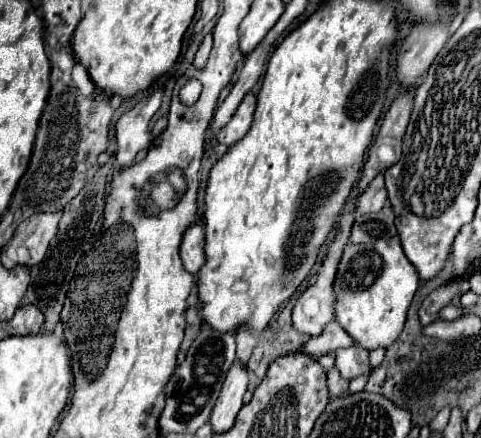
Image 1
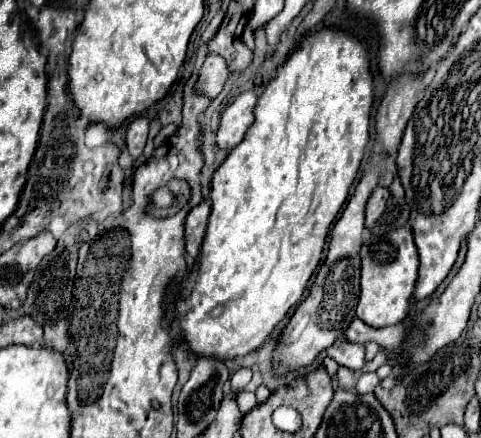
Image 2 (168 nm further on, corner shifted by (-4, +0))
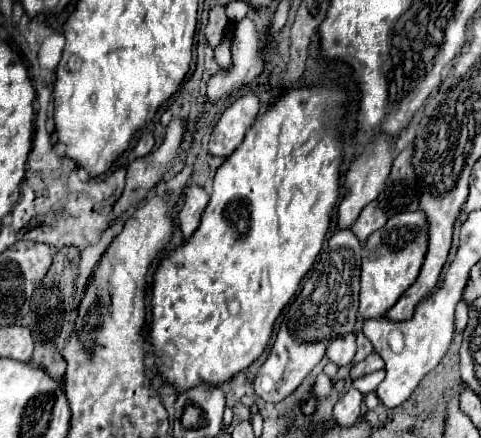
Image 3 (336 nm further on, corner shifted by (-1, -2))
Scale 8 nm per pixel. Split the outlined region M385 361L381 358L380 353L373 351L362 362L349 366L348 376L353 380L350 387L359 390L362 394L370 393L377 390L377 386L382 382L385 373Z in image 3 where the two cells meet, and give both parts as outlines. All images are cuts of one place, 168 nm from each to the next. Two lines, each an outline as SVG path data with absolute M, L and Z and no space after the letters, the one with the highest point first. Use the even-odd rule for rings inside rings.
M373 351L367 358L364 358L362 362L358 362L352 366L349 366L348 376L355 381L362 376L374 373L378 370L385 369L385 361L381 358L380 353Z
M385 369L378 370L374 373L362 376L357 380L353 381L351 386L356 390L359 390L362 394L370 393L370 391L377 390L377 386L382 382L386 376Z

